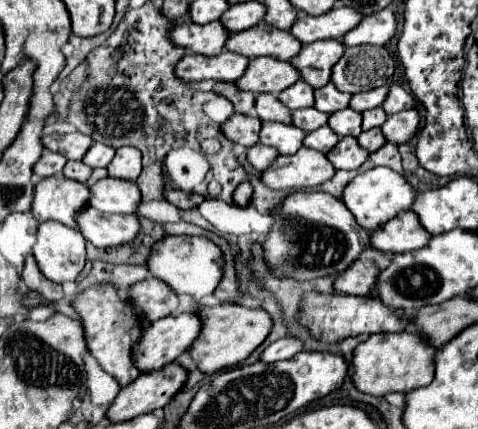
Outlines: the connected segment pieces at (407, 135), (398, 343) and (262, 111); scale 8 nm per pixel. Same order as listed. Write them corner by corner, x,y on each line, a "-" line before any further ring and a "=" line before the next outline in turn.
411,109
411,111
401,111
399,115
391,115
387,117
381,129
389,143
395,143
395,145
409,143
419,131
419,113
=
415,331
375,333
355,347
351,359
351,381
361,393
375,397
383,397
387,393
407,393
431,383
435,369
433,355
435,349
427,347
427,343
423,343
=
259,95
255,103
257,115
261,121
279,121
279,123
293,123
291,109
279,103
277,95

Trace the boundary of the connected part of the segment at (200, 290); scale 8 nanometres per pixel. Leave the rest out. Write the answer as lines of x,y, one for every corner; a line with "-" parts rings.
171,235
163,239
163,249
159,249
153,259
147,261
147,269
153,277
161,279
169,285
177,295
191,295
201,299
211,295
221,279
221,251
205,237
187,237
187,235

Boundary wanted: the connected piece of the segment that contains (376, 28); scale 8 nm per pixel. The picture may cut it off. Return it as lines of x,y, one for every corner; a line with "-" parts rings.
385,7
383,11
365,17
355,29
351,29
343,43
345,47
353,47
353,45
385,45
397,29
397,21
395,15
391,11
391,7

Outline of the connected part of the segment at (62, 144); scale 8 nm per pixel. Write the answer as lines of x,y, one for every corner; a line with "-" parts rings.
79,131
77,133
67,133
67,135
61,135
61,133
43,135
41,141
47,149
51,149
55,153
61,153
67,159
83,159
87,149
93,143
93,139
89,135
83,135

